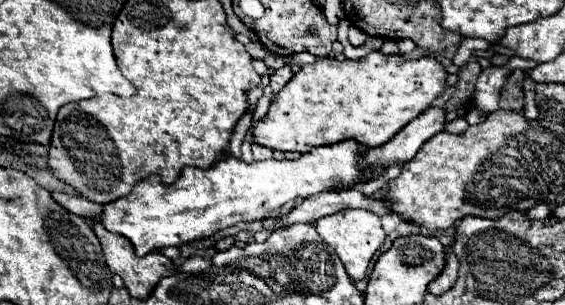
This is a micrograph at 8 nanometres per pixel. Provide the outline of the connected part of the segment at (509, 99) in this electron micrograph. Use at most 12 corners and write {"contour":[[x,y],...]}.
{"contour":[[514,71],[500,93],[500,107],[522,111],[526,73]]}

